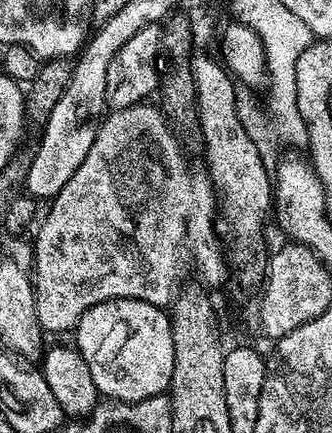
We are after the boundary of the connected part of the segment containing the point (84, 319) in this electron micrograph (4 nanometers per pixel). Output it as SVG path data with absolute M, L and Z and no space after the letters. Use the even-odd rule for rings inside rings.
M132 298L102 302L89 308L89 312L81 316L73 331L73 337L74 345L81 352L81 356L85 356L85 364L89 364L93 384L97 384L104 399L136 402L170 391L173 376L173 332L168 311L164 307Z

